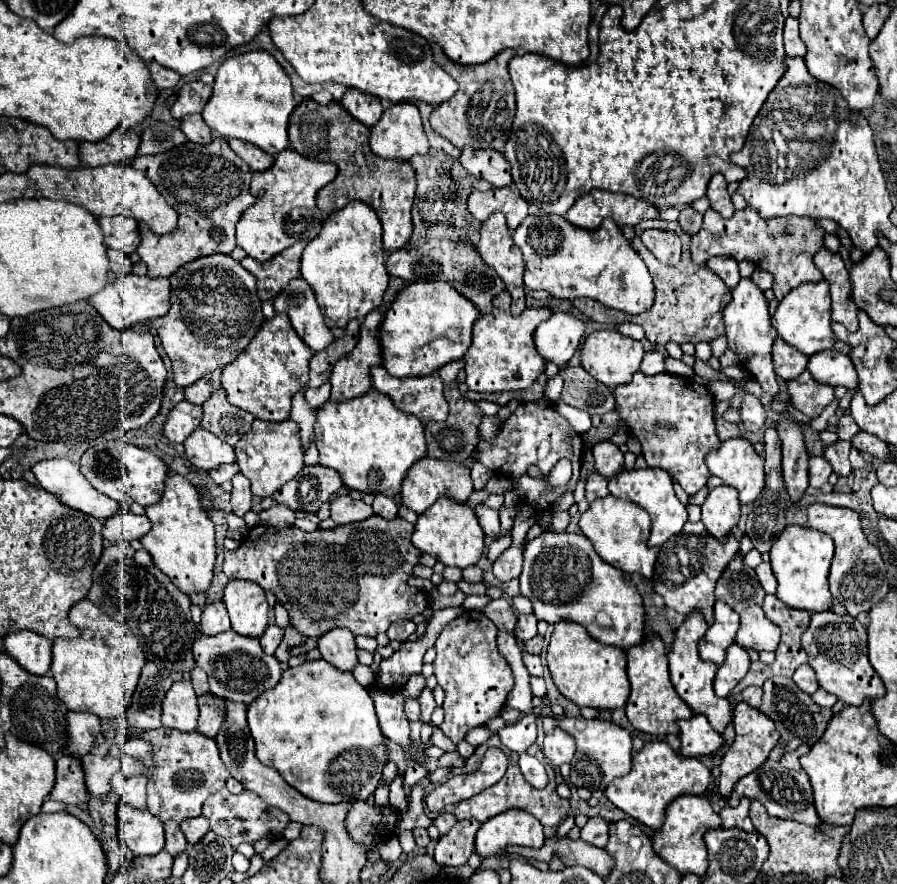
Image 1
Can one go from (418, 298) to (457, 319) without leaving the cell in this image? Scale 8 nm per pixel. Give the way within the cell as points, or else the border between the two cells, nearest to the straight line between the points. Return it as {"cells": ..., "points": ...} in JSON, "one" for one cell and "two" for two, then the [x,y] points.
{"cells":"one","points":[[437,308]]}

